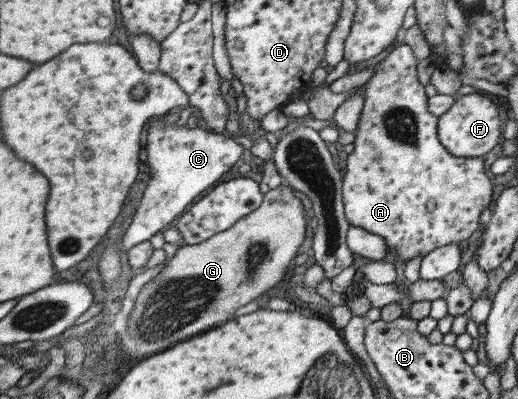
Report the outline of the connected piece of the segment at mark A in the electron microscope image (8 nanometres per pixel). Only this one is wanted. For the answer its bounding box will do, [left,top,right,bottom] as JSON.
[343,39,492,262]

